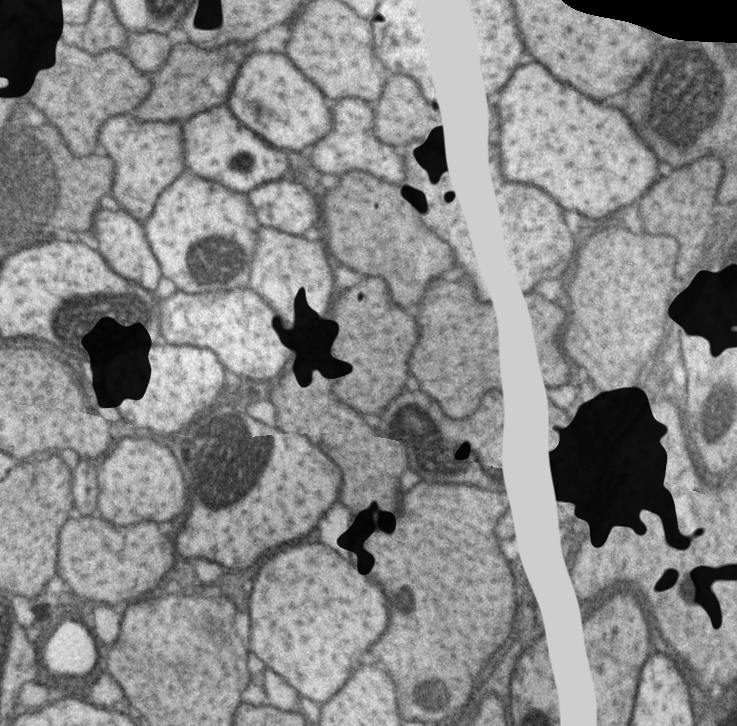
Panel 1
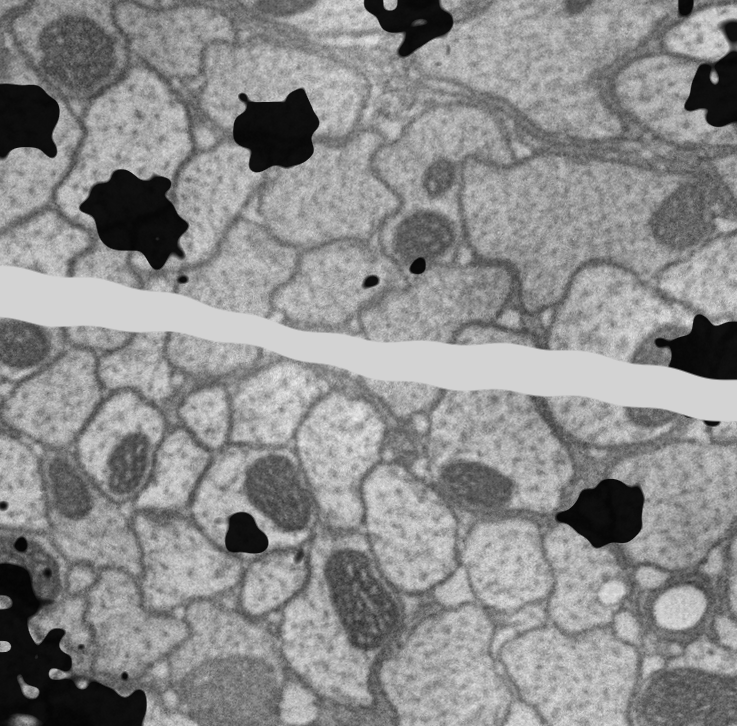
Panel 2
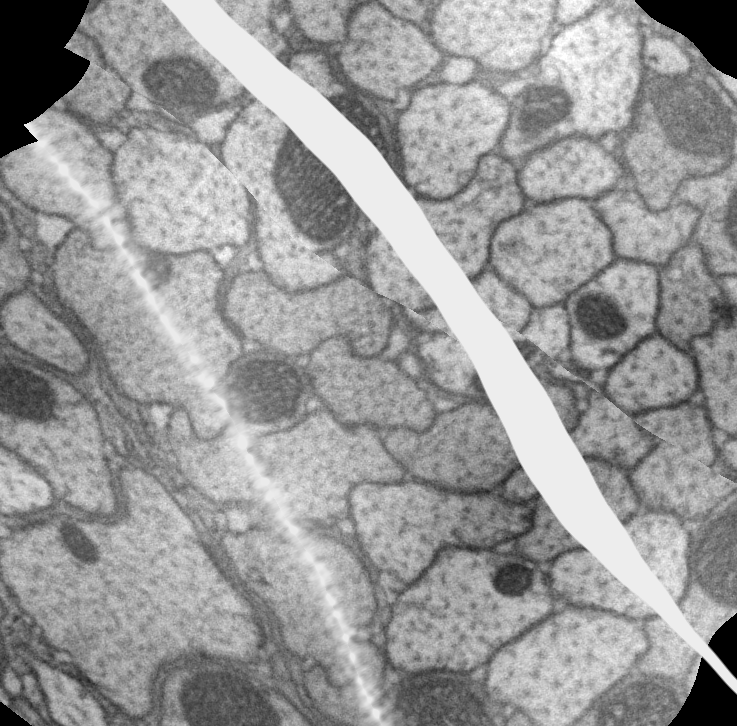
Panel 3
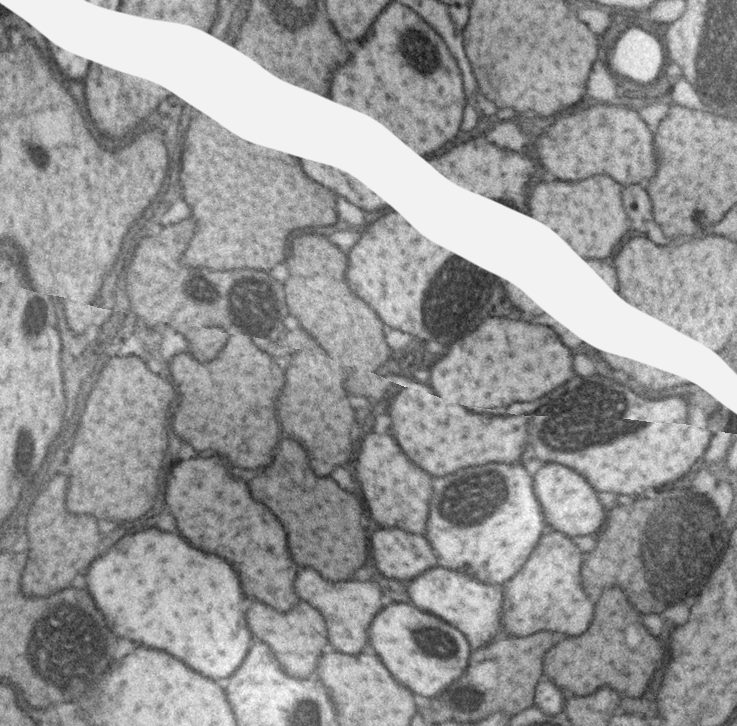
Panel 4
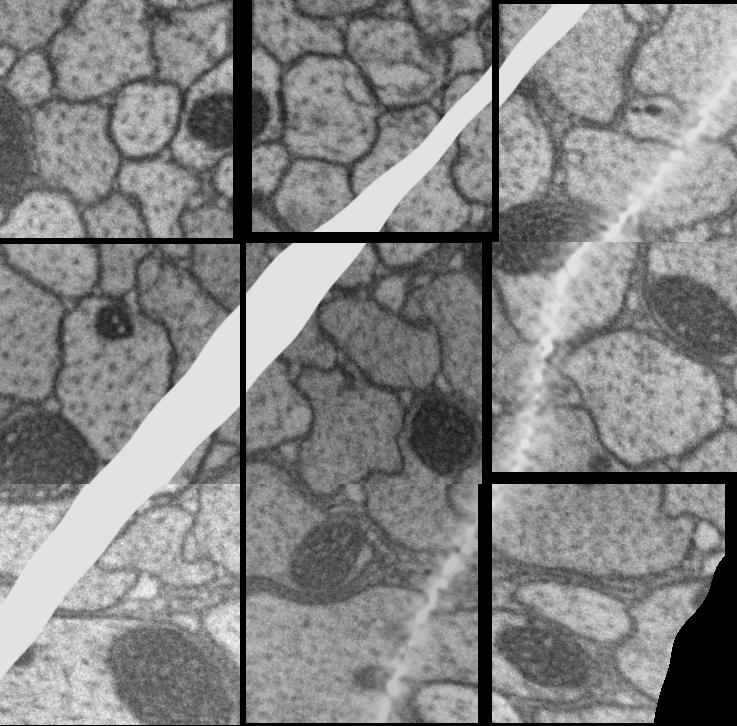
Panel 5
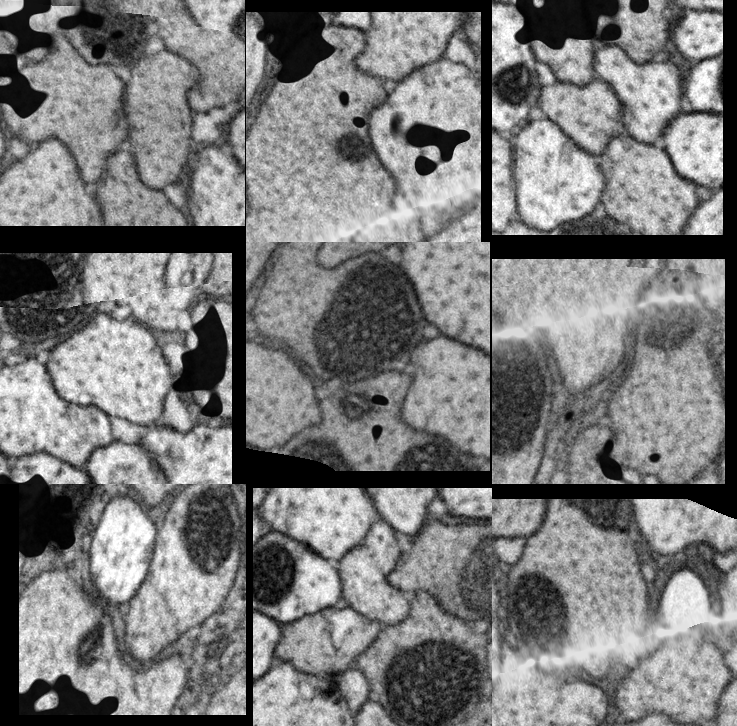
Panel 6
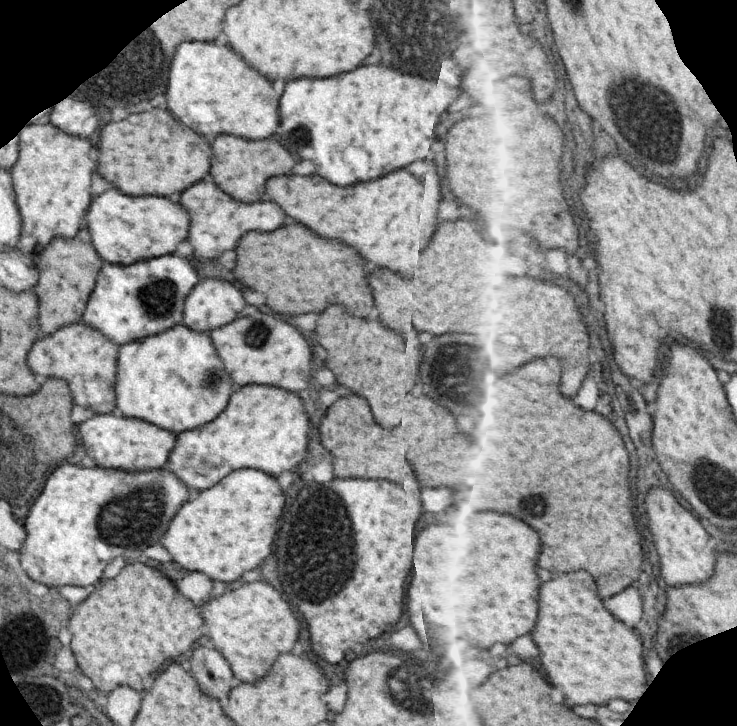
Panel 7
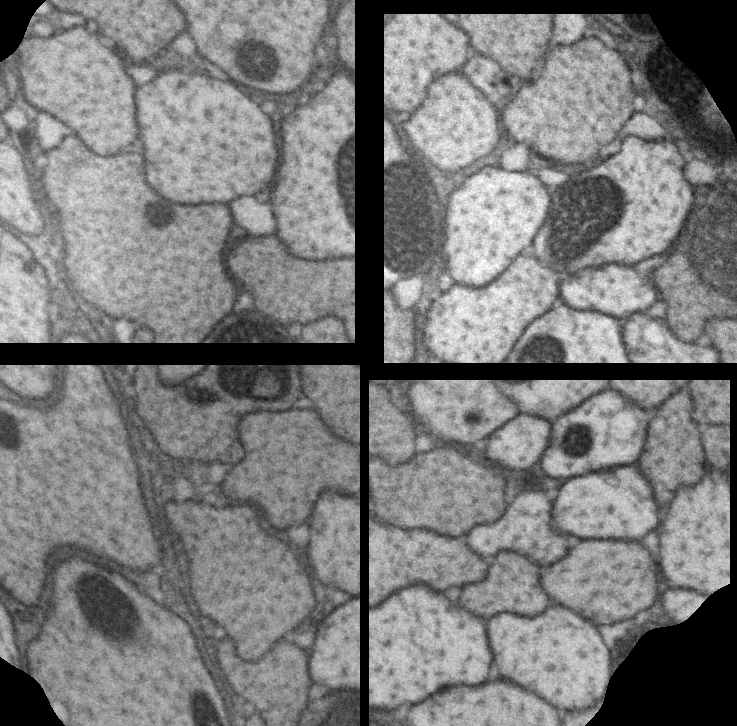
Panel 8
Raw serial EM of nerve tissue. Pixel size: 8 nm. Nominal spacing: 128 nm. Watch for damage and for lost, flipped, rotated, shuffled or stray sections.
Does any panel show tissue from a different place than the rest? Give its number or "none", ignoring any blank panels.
none

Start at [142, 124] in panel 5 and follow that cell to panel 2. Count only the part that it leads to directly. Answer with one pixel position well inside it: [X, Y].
[120, 451]

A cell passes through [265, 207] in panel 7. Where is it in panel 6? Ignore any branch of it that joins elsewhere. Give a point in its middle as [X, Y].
[652, 92]

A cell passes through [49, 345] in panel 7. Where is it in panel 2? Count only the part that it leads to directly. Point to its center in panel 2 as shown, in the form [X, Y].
[182, 563]

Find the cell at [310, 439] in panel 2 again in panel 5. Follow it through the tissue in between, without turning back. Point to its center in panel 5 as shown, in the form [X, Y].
[420, 202]

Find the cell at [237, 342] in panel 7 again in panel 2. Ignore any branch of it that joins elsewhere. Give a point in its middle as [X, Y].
[269, 408]

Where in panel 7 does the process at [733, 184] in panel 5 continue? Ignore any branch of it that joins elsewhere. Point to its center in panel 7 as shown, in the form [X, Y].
[276, 714]

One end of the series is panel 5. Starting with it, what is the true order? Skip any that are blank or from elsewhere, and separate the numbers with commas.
5, 6, 3, 7, 8, 1, 4, 2

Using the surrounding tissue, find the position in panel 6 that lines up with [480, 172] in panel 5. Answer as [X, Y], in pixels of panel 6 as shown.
[89, 372]

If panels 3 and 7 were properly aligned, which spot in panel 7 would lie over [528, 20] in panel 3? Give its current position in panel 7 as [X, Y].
[105, 611]

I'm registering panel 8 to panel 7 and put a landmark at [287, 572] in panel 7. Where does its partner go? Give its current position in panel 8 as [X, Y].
[432, 178]

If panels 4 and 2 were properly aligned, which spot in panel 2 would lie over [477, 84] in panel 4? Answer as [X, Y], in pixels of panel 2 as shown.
[633, 464]

